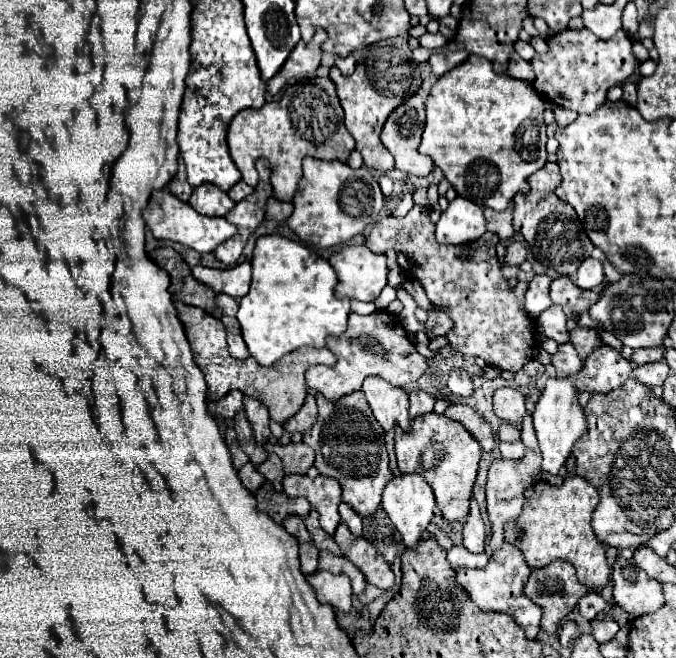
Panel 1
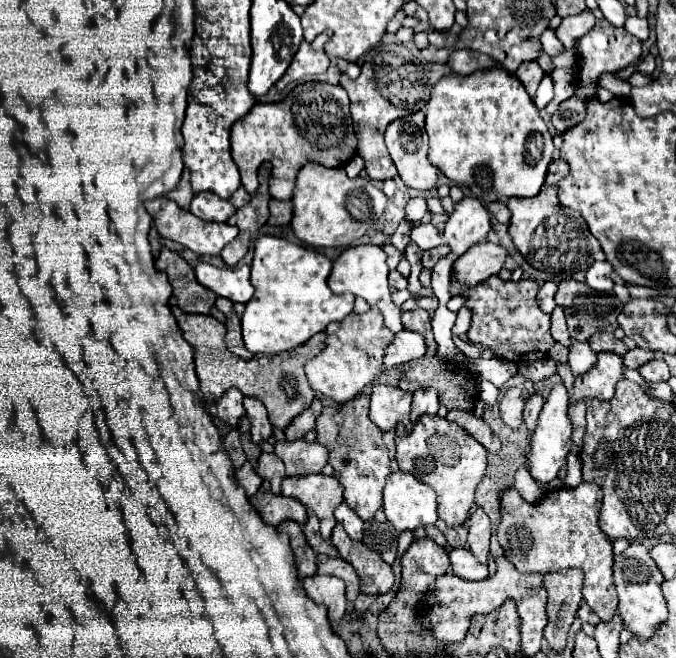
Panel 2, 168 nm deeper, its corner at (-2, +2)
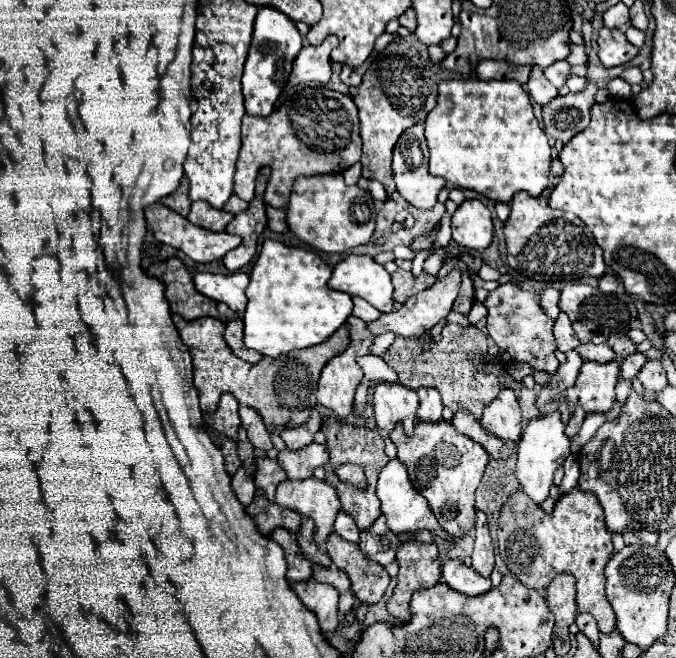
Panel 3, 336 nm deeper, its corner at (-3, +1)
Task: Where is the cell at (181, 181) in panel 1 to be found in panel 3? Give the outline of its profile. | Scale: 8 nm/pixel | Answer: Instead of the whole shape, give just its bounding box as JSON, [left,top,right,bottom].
[162,176,192,216]

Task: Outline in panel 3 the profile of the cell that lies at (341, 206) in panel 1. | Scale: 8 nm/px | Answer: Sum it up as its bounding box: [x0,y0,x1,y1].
[286,174,376,254]

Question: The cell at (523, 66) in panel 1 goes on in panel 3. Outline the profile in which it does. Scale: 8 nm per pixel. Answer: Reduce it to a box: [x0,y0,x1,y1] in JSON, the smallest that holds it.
[528,66,558,106]

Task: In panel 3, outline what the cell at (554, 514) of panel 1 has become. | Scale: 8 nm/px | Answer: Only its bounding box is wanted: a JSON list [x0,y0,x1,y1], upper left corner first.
[498,488,616,634]

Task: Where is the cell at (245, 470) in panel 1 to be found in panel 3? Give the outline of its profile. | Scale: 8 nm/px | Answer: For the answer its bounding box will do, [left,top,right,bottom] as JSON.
[232,468,256,506]

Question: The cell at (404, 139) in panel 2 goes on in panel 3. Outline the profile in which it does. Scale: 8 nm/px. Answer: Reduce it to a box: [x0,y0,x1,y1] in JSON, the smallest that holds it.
[392,124,446,210]

